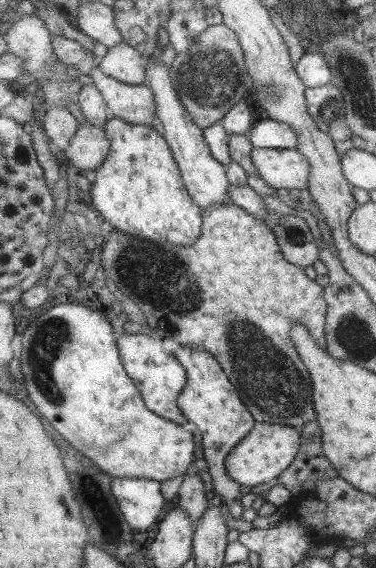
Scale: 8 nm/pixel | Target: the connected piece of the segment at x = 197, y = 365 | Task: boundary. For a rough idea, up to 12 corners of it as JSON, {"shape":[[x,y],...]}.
{"shape":[[181,345],[178,405],[202,434],[204,456],[232,517],[241,484],[226,460],[258,422],[205,348]]}

